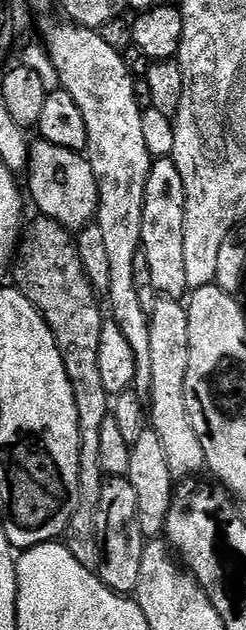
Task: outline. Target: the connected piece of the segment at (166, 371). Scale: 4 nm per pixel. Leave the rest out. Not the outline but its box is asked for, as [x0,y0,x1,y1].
[148,299,206,474]

